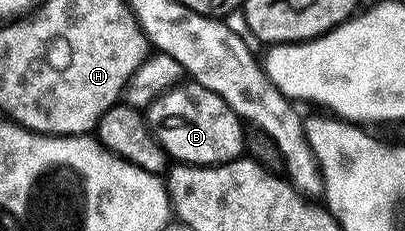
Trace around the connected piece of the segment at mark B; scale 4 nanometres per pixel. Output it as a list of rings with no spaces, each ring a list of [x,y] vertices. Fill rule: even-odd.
[[[193,81],[168,89],[145,108],[146,123],[171,160],[191,165],[228,163],[244,151],[244,123],[216,93]]]

